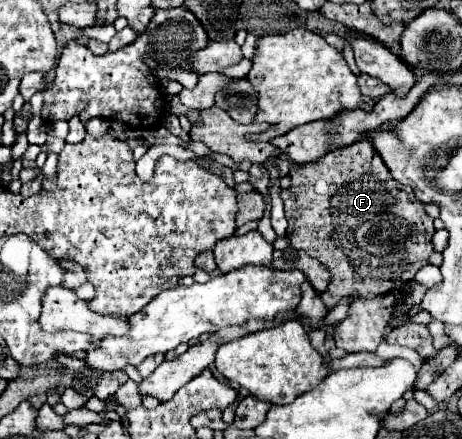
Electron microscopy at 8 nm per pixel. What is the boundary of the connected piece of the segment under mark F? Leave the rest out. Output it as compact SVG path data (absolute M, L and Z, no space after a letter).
M366 139L352 143L350 147L332 147L326 157L306 163L292 175L292 187L282 191L282 201L288 219L286 237L290 247L306 251L312 259L318 259L330 273L332 283L322 299L328 309L332 309L344 297L378 297L390 291L398 291L404 283L412 281L420 267L426 265L426 257L432 253L434 223L426 215L424 205L412 193L412 187L402 185L390 177L390 171L382 159L374 153Z

